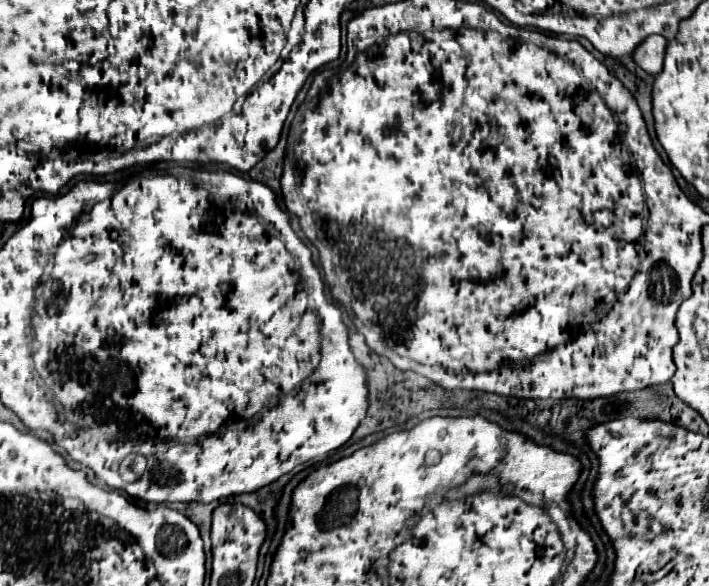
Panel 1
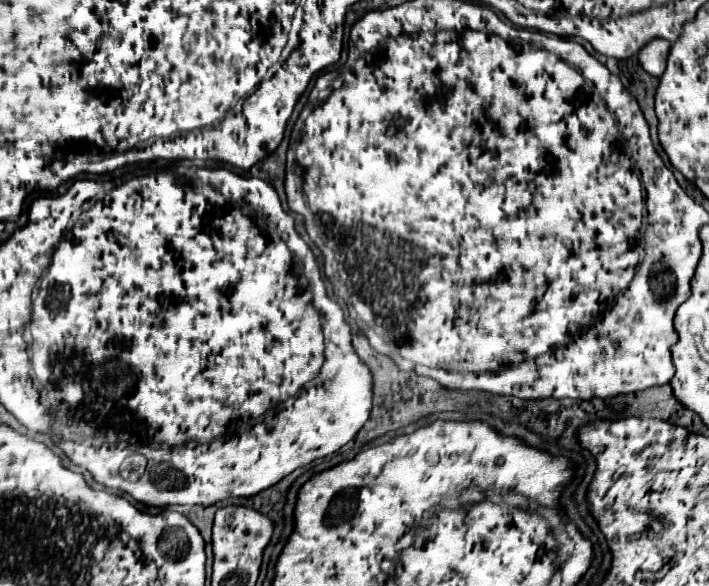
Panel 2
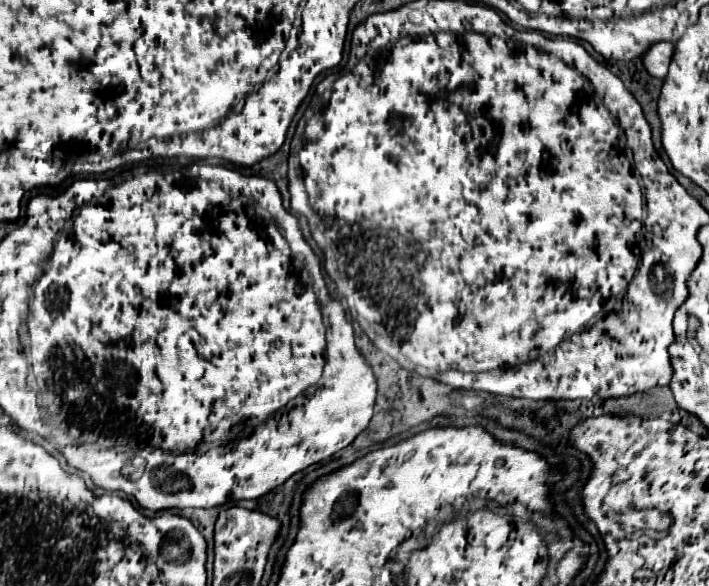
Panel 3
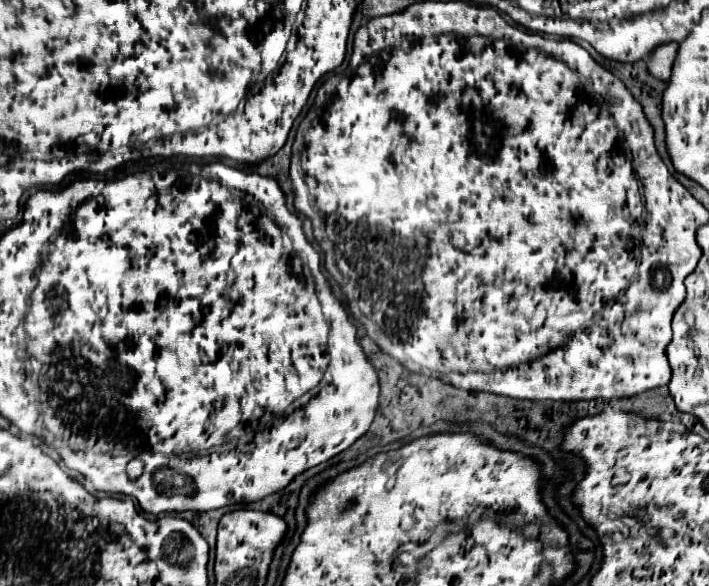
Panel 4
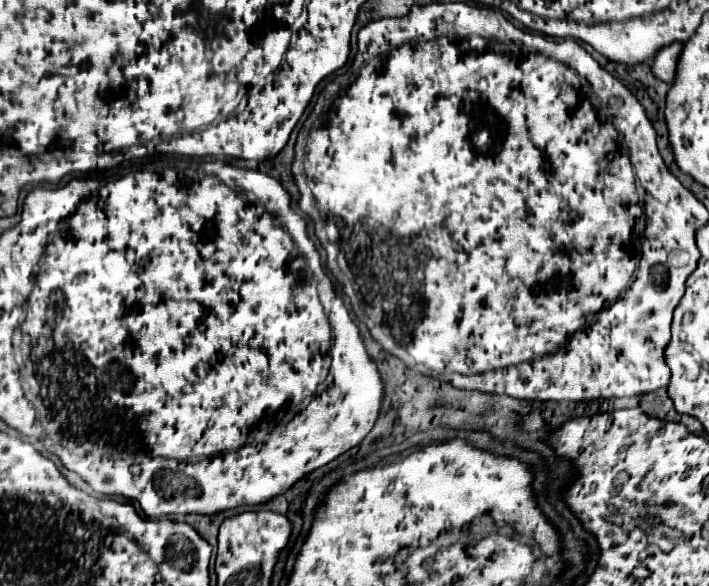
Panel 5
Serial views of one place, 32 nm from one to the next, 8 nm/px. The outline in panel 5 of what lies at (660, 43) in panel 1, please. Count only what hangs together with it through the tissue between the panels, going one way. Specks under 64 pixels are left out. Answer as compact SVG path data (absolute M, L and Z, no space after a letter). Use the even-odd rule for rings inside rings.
M680 42L670 44L668 48L664 48L664 52L660 52L660 56L656 56L656 60L652 62L652 72L660 80L672 84L672 80L676 78L676 64L678 64L680 52L682 52L682 44Z

